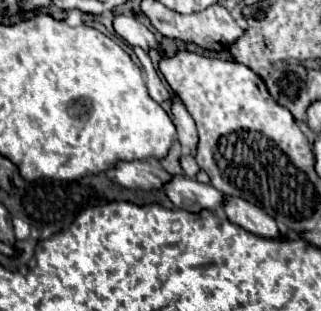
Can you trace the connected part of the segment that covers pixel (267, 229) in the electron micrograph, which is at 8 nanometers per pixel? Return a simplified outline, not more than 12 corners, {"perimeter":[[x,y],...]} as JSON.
{"perimeter":[[240,197],[222,211],[254,235],[280,237],[276,221]]}

